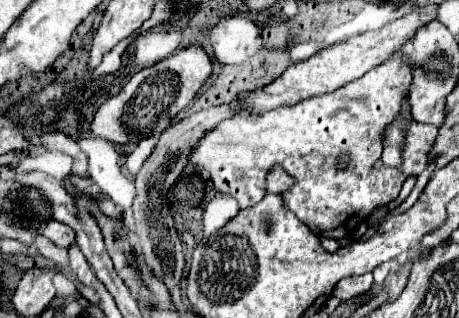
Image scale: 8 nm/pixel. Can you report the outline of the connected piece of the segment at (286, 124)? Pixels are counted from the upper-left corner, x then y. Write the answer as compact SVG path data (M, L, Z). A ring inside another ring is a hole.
M396 54L388 58L384 64L372 68L362 78L354 80L352 84L346 84L334 92L314 96L308 100L298 102L292 108L276 108L262 116L232 116L222 120L216 128L208 130L208 136L202 136L200 144L192 148L188 156L188 164L200 166L206 172L210 172L212 182L218 192L232 196L238 200L240 208L248 208L258 204L266 194L266 170L272 164L280 164L290 176L296 178L296 184L292 190L284 192L284 204L288 210L292 210L316 236L320 238L334 238L342 240L350 236L356 226L366 220L380 204L388 204L398 198L400 188L408 176L418 176L426 164L428 164L428 152L436 142L438 128L428 124L412 122L406 134L406 146L404 146L404 166L402 170L392 170L382 166L380 170L372 168L376 160L382 156L382 132L386 124L390 124L402 104L402 98L408 94L408 86L412 80L410 70L410 58L408 54ZM340 154L350 154L352 162L346 170L338 170L336 162Z

